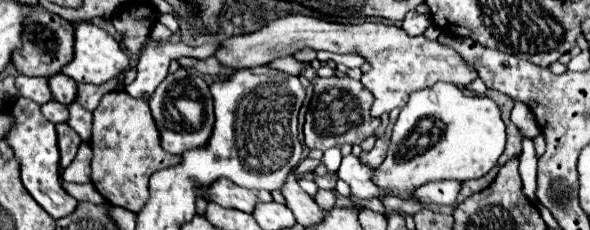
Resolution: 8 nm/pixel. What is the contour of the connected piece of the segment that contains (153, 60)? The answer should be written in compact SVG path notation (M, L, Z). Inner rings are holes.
M160 42L160 44L146 44L146 50L140 54L138 62L138 74L132 84L126 86L126 92L134 98L148 98L156 90L156 86L164 80L168 74L168 66L172 58L180 58L186 54L186 44L172 44L172 42Z

